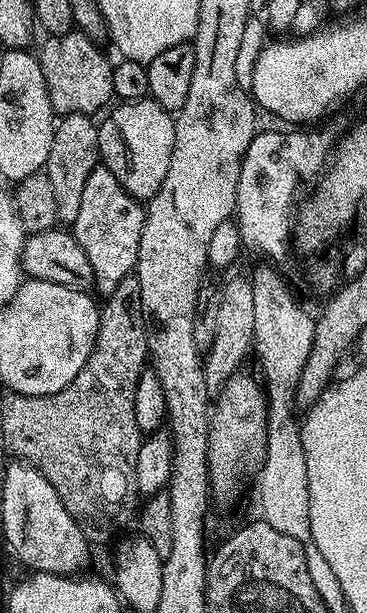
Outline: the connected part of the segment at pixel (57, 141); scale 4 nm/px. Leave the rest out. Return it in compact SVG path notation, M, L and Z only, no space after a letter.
M85 112L69 114L56 119L53 146L49 146L49 158L47 159L45 171L49 178L49 183L53 185L59 220L64 225L74 225L77 210L81 210L81 194L85 190L85 182L99 163L98 123Z

